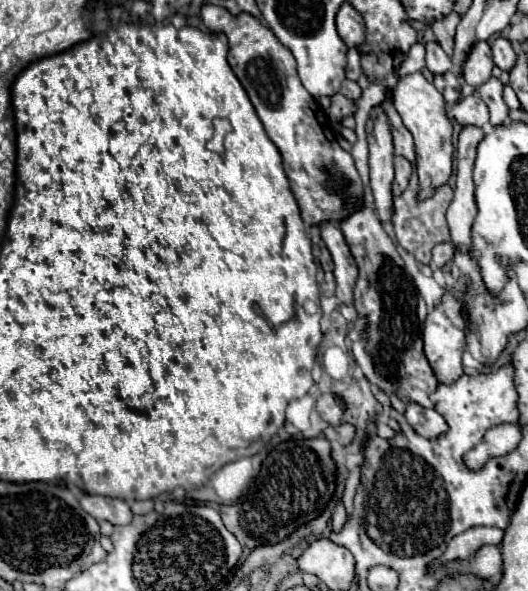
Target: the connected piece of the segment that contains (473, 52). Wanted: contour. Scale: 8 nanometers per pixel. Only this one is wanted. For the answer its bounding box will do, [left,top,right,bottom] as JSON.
[461,42,493,88]

